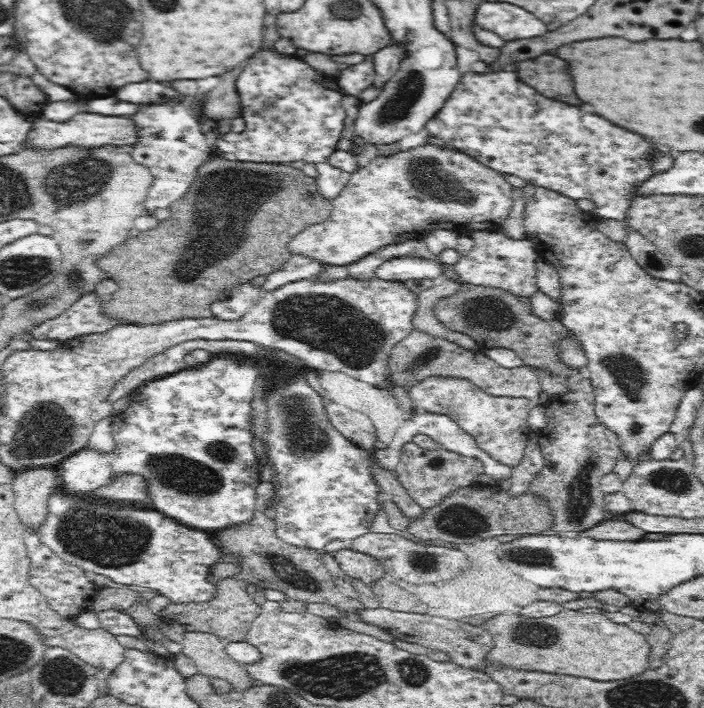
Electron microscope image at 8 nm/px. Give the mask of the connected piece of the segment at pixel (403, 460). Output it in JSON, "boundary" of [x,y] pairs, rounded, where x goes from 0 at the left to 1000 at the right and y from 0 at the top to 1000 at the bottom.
{"boundary":[[[585,623],[567,630],[567,651],[561,661],[564,677],[578,696],[599,716],[616,715],[636,694],[673,684],[688,669],[688,660],[670,647],[662,647],[629,633],[602,633]]]}

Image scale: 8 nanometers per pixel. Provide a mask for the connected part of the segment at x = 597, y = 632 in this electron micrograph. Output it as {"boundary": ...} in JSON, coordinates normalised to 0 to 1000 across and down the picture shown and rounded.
{"boundary":[[[795,862],[787,870],[764,876],[747,876],[729,867],[705,869],[686,879],[685,884],[702,905],[693,931],[713,939],[810,955],[841,955],[841,960],[848,962],[889,960],[923,944],[923,912],[918,898],[888,883],[869,881],[869,876],[858,867]]]}

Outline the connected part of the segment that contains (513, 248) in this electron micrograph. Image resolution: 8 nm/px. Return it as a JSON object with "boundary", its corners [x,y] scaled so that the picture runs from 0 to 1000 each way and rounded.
{"boundary":[[[706,323],[673,326],[672,333],[670,353],[655,362],[651,373],[642,374],[656,398],[716,408],[733,418],[751,419],[764,411],[760,400],[760,364],[764,362],[764,353],[756,340],[750,336],[727,339]]]}

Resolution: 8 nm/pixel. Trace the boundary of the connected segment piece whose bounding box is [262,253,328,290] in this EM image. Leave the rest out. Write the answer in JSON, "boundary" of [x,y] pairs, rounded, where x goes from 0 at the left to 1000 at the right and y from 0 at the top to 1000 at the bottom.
{"boundary":[[[415,357],[411,366],[399,374],[398,380],[386,384],[379,391],[378,400],[372,404],[375,410],[388,408],[408,398],[445,394],[466,384],[466,374],[438,359]]]}

